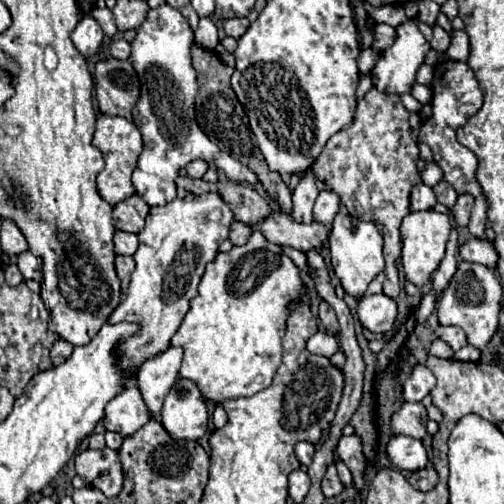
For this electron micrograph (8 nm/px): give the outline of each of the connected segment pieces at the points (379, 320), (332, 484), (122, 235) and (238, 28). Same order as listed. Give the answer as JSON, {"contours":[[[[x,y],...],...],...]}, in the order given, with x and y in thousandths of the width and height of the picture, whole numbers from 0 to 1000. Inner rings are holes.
{"contours":[[[[730,585],[710,593],[710,633],[738,661],[766,661],[778,653],[786,633],[786,597],[754,585]]],[[[655,923],[651,935],[647,935],[647,942],[643,942],[643,950],[639,950],[639,978],[643,978],[643,986],[667,986],[667,982],[675,982],[679,970],[683,966],[679,966],[679,958],[671,950],[667,927]]],[[[230,458],[226,466],[226,502],[230,506],[266,506],[274,494],[274,470],[266,462]]],[[[448,38],[448,42],[444,42],[444,62],[448,62],[448,69],[456,69],[456,73],[464,73],[464,77],[476,77],[476,73],[488,65],[492,54],[496,54],[496,42],[492,42],[492,38]]]]}

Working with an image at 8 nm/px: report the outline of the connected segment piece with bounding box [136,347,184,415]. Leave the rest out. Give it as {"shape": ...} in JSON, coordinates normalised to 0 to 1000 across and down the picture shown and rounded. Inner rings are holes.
{"shape":[[[333,688],[310,708],[290,712],[270,744],[270,764],[282,776],[282,788],[294,800],[302,823],[317,819],[325,788],[353,752],[361,700],[365,696],[357,688]]]}

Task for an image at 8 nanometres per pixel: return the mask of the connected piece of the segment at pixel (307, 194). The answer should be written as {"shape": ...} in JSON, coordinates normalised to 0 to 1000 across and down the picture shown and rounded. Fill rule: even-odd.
{"shape":[[[611,335],[599,351],[595,351],[595,363],[591,371],[583,375],[579,383],[579,403],[583,403],[583,415],[579,415],[579,431],[595,442],[615,442],[623,431],[619,431],[619,411],[623,411],[623,399],[631,391],[631,371],[627,371],[627,347],[619,335]]]}

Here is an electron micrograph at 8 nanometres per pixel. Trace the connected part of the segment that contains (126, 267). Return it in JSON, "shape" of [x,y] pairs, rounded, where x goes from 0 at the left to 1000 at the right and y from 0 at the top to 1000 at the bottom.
{"shape":[[[230,510],[230,542],[234,542],[238,565],[242,565],[242,585],[254,573],[254,558],[258,558],[262,538],[266,538],[266,514],[262,510]]]}

